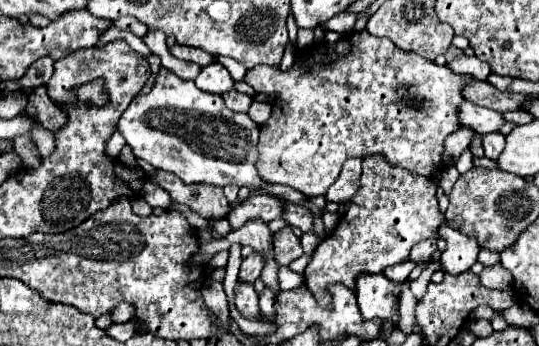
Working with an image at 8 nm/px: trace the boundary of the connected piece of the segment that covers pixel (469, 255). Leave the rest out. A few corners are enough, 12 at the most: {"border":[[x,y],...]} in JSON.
{"border":[[446,223],[440,237],[448,243],[440,257],[450,275],[468,271],[478,259],[478,243]]}

